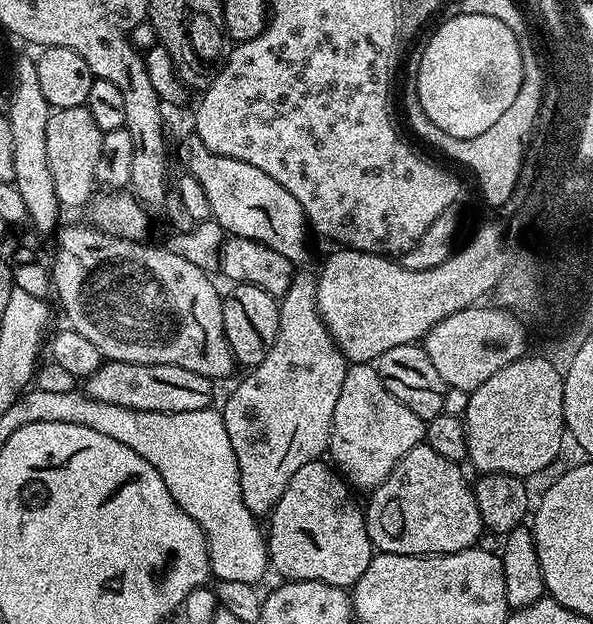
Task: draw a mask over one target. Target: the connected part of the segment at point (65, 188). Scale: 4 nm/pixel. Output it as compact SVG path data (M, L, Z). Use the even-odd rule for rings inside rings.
M87 106L62 107L49 114L46 153L50 161L50 173L54 173L54 189L58 193L61 208L80 207L93 198L92 187L96 183L103 136L104 132L98 129L98 121L90 117Z

